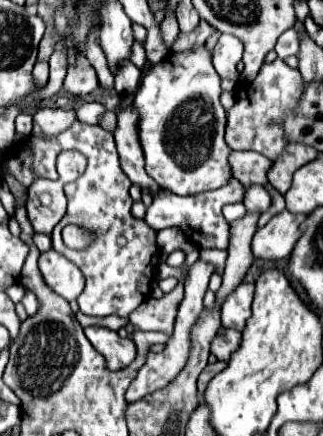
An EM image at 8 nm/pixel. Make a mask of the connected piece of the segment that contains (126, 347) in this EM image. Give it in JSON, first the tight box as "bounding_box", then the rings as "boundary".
{"bounding_box":[85,326,135,370],"boundary":[[[87,326],[85,336],[95,350],[105,356],[109,370],[121,370],[135,358],[135,342],[131,338],[121,338],[117,332],[105,326]]]}

